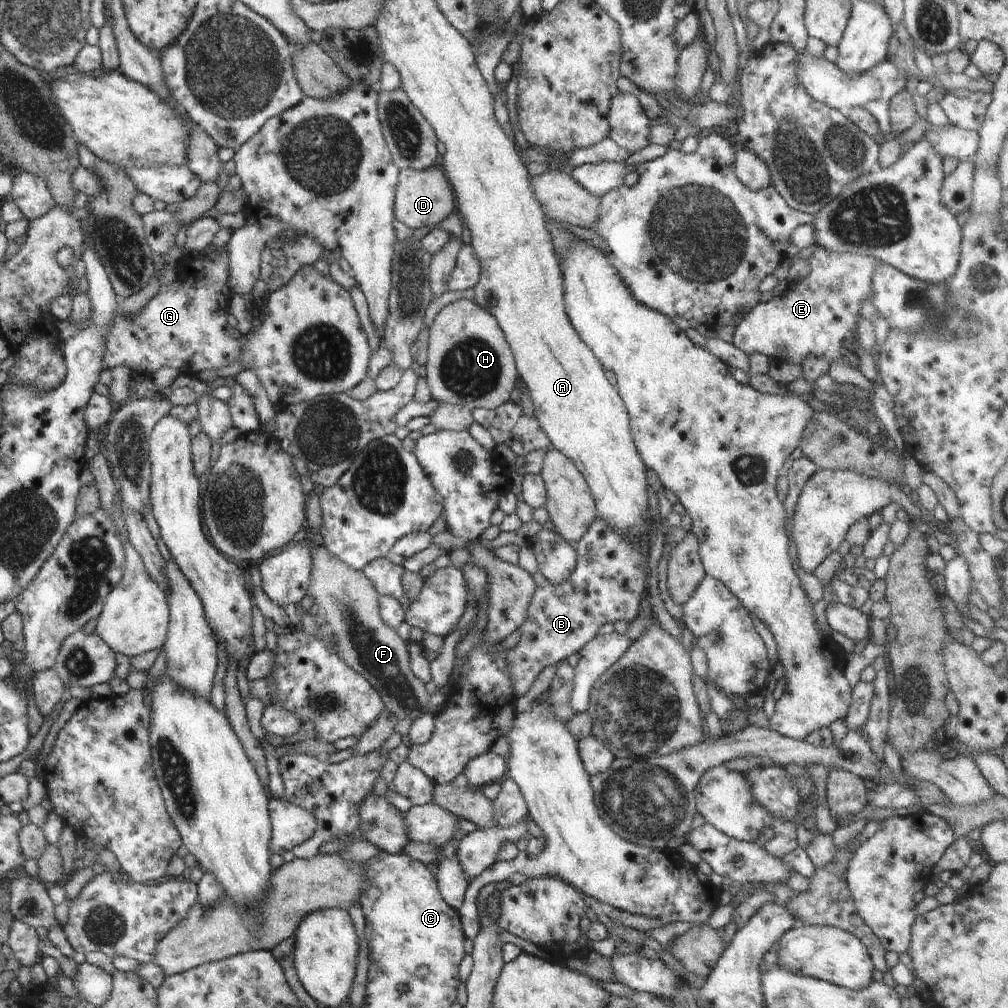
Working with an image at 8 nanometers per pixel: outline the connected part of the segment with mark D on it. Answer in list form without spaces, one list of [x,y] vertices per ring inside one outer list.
[[[439,165],[421,171],[406,169],[399,172],[394,214],[402,224],[406,224],[408,228],[434,229],[454,211],[456,211],[455,194]]]

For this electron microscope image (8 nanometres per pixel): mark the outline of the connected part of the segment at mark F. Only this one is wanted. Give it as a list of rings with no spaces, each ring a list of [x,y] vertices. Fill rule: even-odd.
[[[305,527],[302,534],[297,537],[304,543],[308,542],[311,548],[313,561],[311,562],[311,585],[307,588],[308,596],[312,596],[315,609],[328,622],[331,632],[335,637],[334,645],[338,646],[338,656],[355,671],[360,673],[383,698],[384,704],[400,719],[411,718],[412,721],[424,713],[424,710],[431,706],[428,704],[429,693],[424,688],[424,683],[416,678],[416,675],[409,669],[409,654],[407,644],[402,640],[393,628],[387,627],[380,618],[379,597],[374,585],[362,572],[351,569],[345,562],[342,562],[336,555],[333,555],[325,544],[320,542],[318,530]]]

